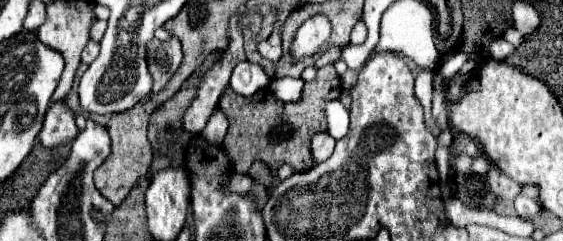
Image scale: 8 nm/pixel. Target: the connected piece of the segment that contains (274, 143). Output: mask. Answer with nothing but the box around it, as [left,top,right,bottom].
[218,63,340,173]

